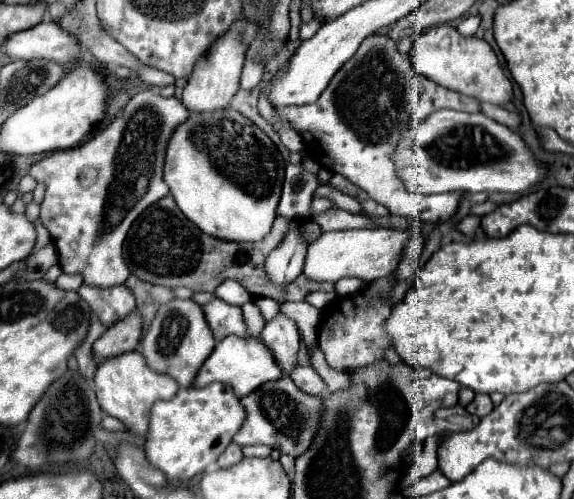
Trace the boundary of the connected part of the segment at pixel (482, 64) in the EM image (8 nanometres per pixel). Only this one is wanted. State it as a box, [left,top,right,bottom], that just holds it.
[409,23,511,105]

